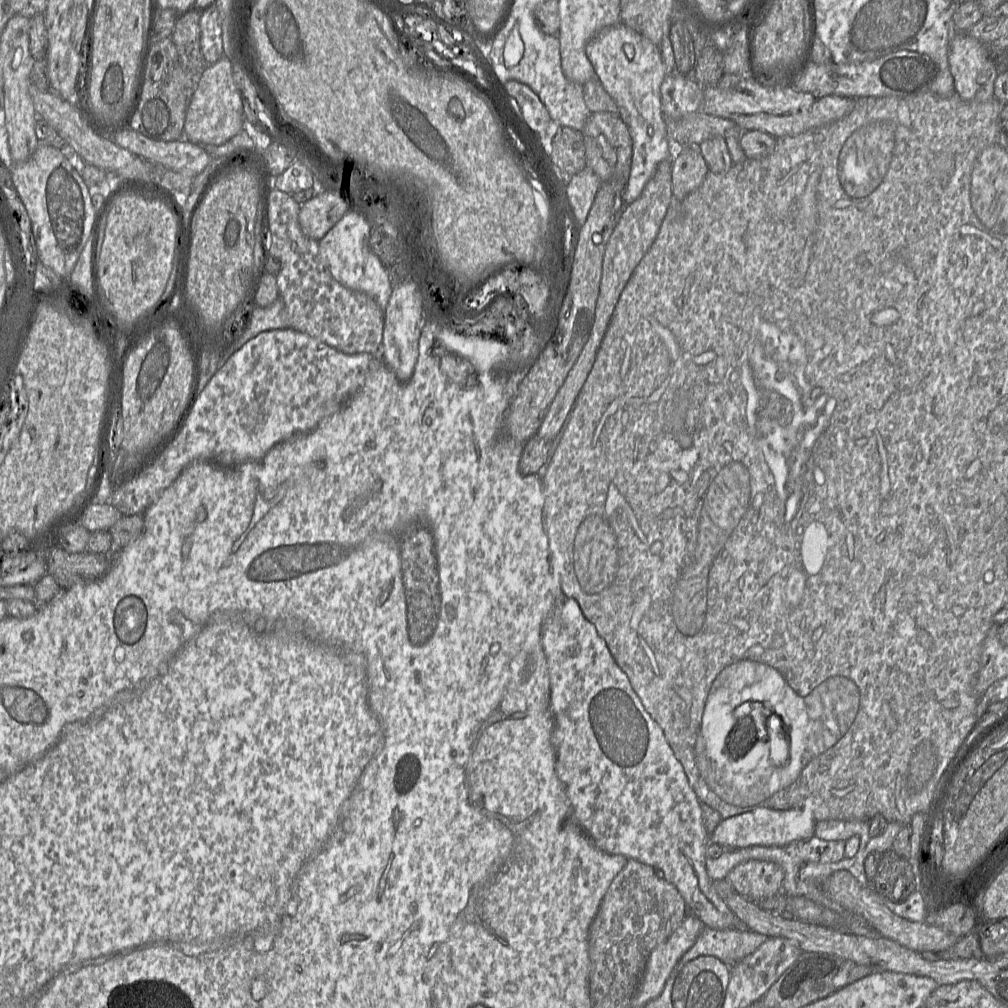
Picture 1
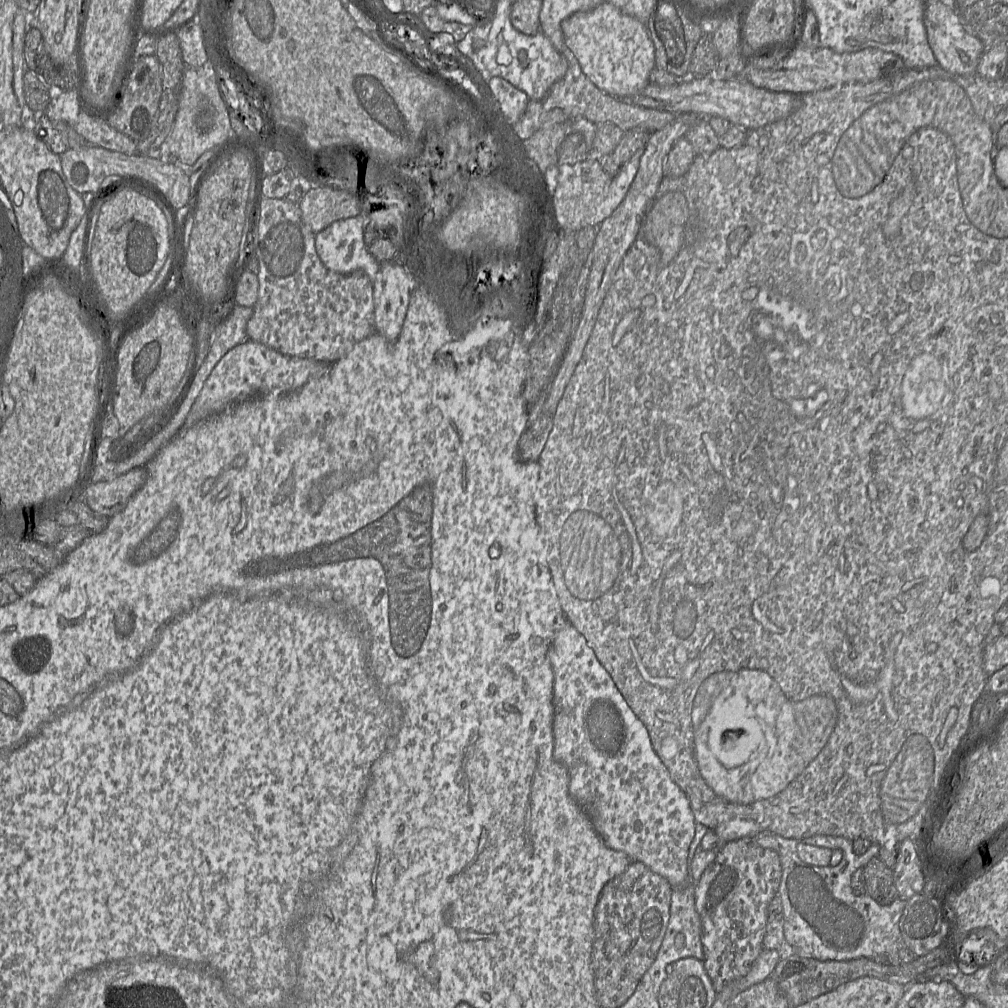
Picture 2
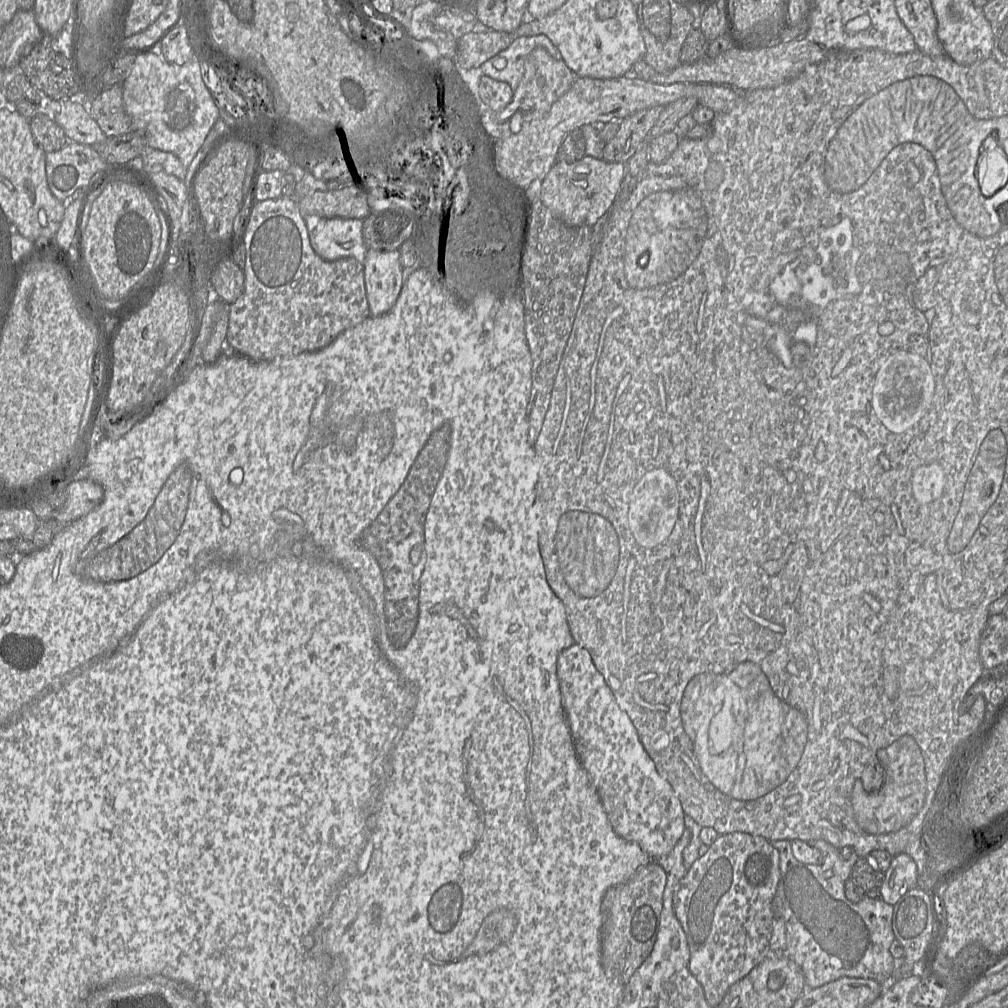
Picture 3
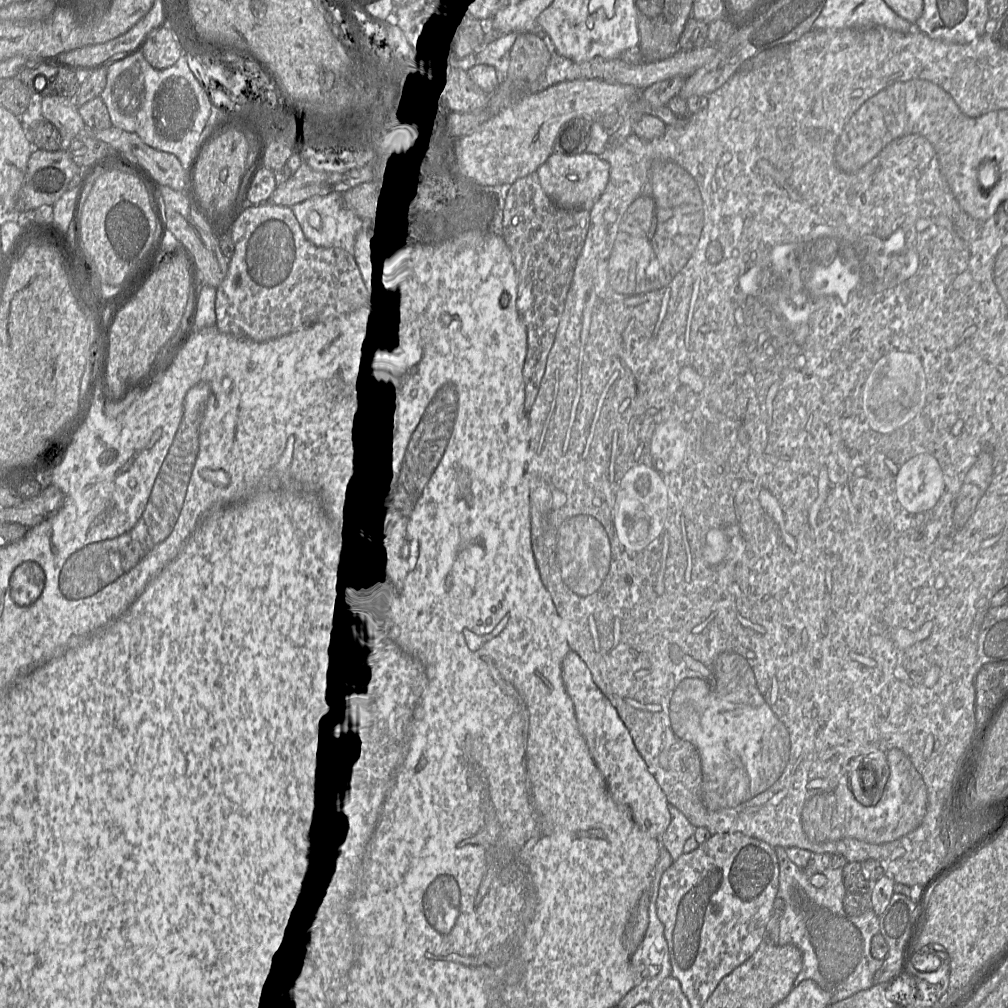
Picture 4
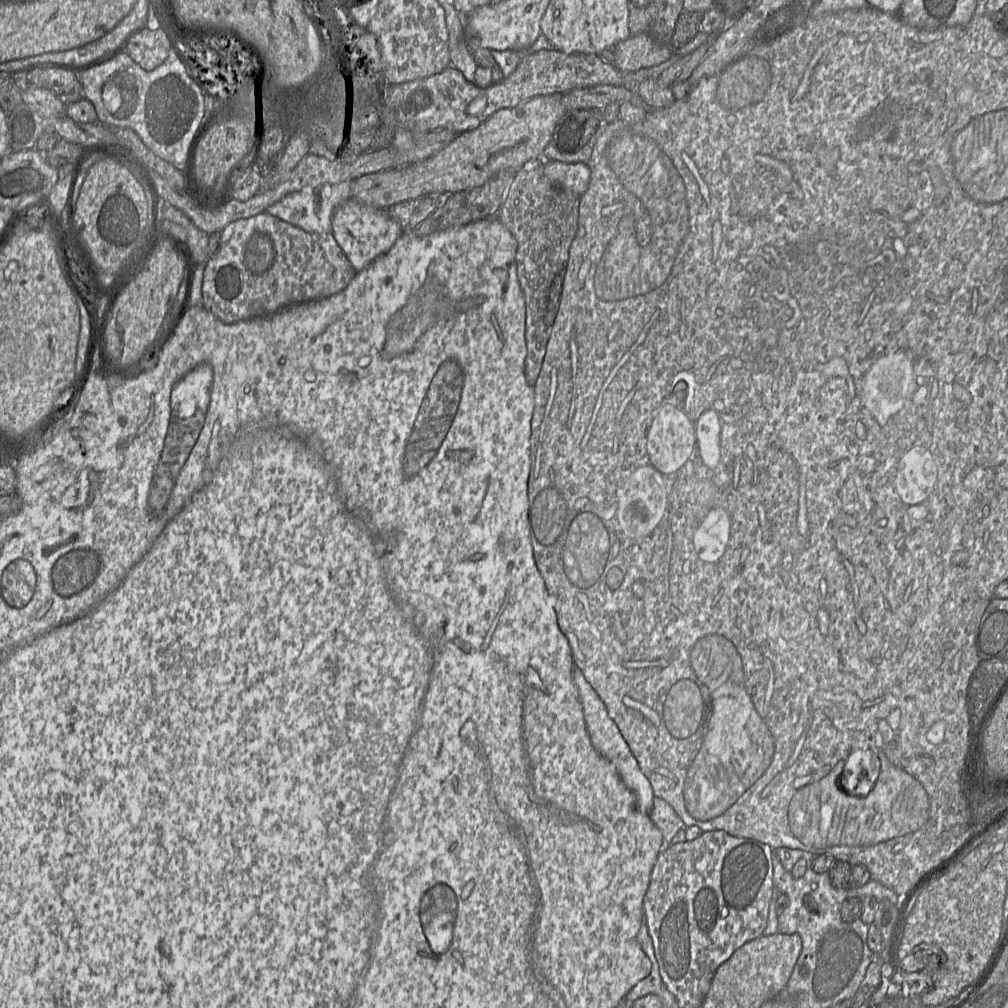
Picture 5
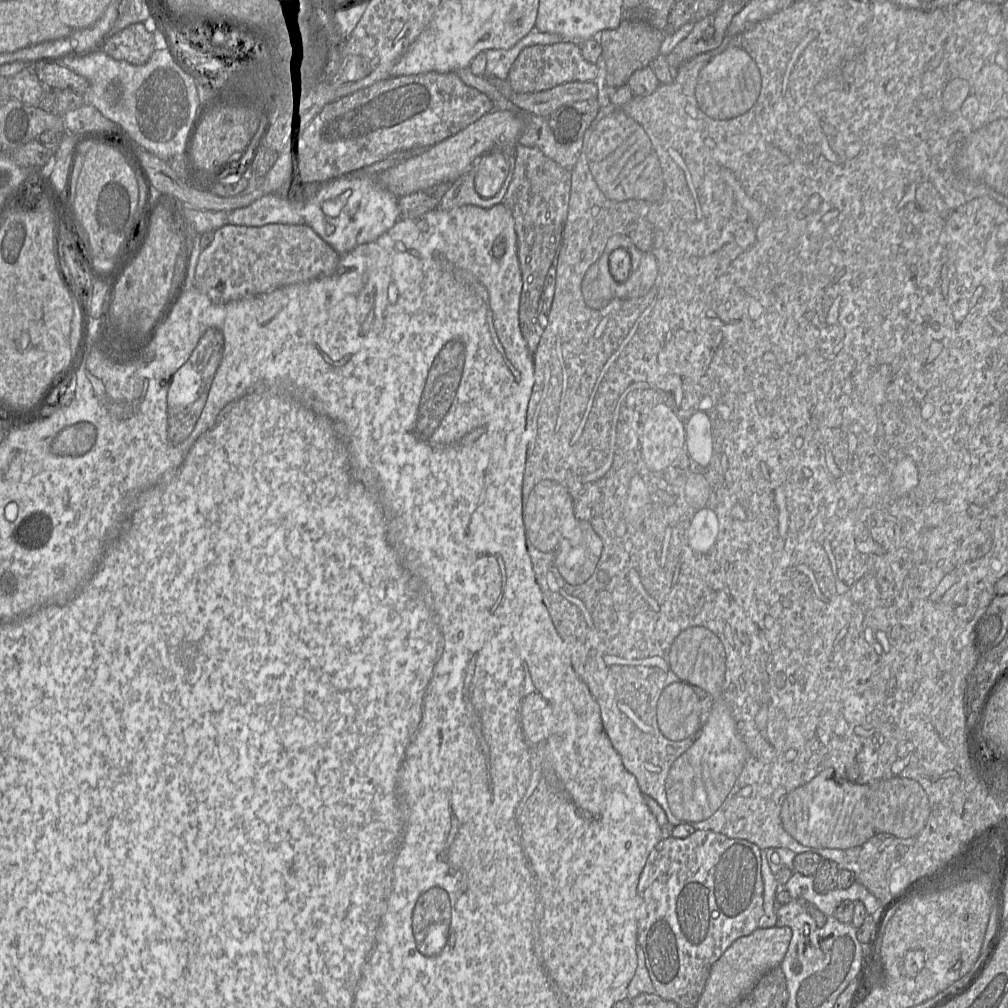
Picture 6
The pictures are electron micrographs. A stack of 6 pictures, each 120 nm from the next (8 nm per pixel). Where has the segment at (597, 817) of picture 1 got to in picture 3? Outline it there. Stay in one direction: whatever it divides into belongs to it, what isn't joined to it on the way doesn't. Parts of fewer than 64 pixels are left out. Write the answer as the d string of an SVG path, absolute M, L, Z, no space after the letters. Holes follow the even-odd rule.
M576 643L563 650L558 655L558 680L566 721L578 757L591 778L614 831L620 837L637 843L652 861L667 856L686 829L684 810L671 785L658 774L632 721L617 704L589 652Z

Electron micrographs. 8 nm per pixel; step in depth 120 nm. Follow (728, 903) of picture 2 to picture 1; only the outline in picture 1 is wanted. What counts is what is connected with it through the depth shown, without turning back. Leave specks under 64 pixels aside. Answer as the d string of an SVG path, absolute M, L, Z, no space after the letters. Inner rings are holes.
M749 860L734 867L724 880L739 895L759 903L781 891L783 877L783 870L778 864Z

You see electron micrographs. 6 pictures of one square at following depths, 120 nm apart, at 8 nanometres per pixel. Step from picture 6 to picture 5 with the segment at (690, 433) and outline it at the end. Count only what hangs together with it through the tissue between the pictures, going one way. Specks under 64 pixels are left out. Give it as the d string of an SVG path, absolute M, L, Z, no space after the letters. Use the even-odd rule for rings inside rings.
M705 412L695 424L695 445L701 452L704 463L716 467L720 458L719 417L714 412Z

